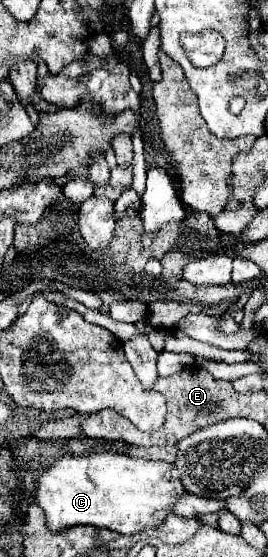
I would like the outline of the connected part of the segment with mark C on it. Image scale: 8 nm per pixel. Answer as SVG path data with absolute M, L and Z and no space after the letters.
M90 453L90 455L64 455L56 459L48 469L42 471L36 485L34 501L40 505L46 517L46 527L52 533L62 533L78 525L92 525L98 529L110 529L120 535L134 535L142 529L158 527L168 513L172 513L172 503L186 489L180 481L164 479L164 473L170 471L168 463L148 461L148 459L132 459L122 453Z

